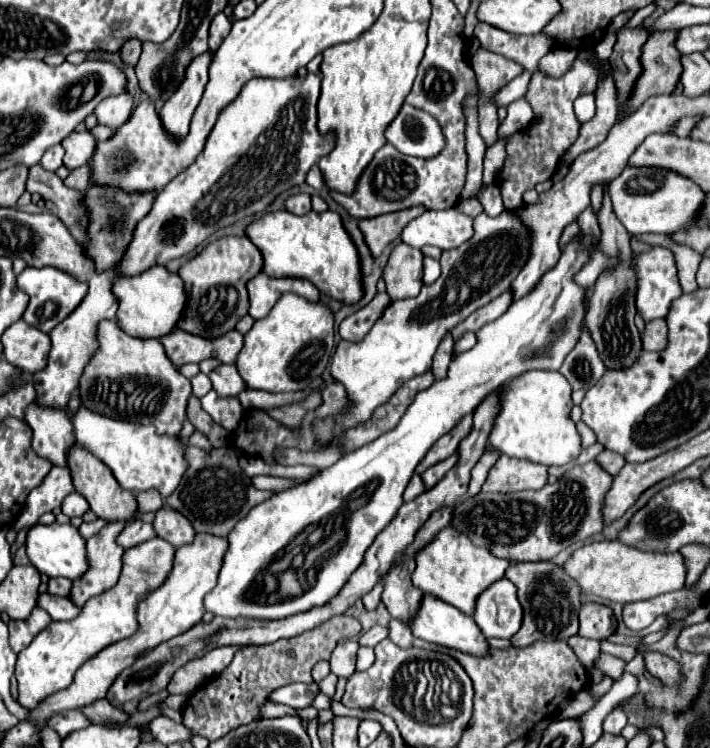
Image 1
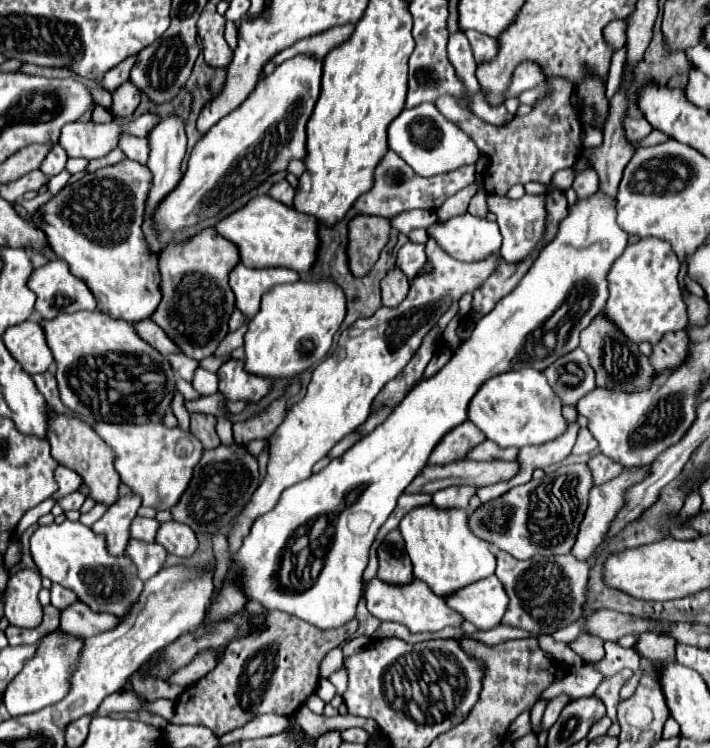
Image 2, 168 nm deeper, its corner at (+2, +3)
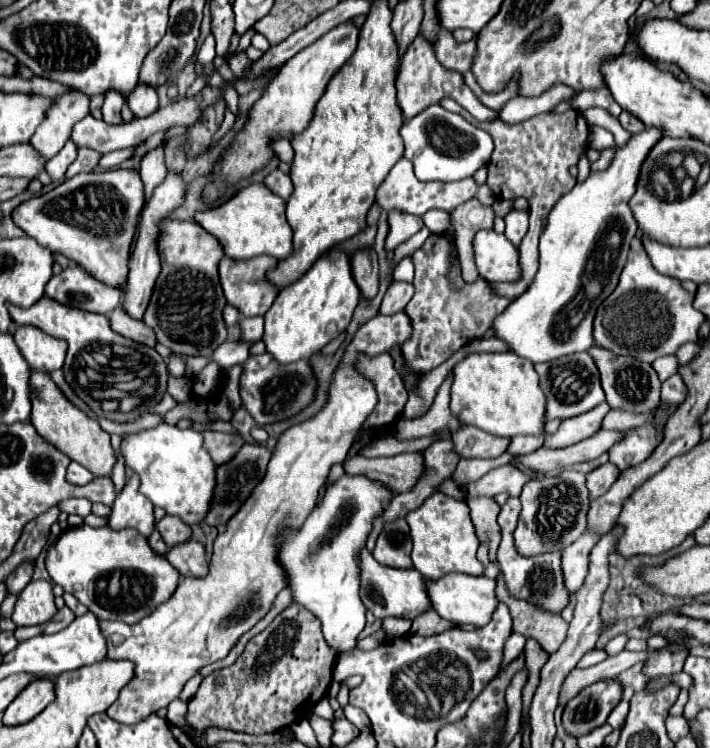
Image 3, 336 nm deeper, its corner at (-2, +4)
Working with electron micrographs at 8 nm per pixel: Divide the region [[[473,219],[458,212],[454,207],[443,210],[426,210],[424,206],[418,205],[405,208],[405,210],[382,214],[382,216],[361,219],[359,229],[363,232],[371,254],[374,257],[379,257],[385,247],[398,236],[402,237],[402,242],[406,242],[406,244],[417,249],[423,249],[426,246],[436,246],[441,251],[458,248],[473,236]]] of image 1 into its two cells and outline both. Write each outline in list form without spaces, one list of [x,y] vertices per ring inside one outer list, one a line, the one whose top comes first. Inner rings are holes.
[[[418,205],[412,206],[412,208],[405,208],[405,210],[382,214],[382,216],[361,219],[359,221],[359,229],[363,232],[371,254],[374,257],[379,257],[385,247],[400,236],[404,226],[407,226],[407,223],[421,216],[425,211],[424,206]]]
[[[454,207],[426,210],[404,226],[400,237],[402,242],[417,249],[426,246],[436,246],[441,251],[458,248],[473,236],[473,219]]]

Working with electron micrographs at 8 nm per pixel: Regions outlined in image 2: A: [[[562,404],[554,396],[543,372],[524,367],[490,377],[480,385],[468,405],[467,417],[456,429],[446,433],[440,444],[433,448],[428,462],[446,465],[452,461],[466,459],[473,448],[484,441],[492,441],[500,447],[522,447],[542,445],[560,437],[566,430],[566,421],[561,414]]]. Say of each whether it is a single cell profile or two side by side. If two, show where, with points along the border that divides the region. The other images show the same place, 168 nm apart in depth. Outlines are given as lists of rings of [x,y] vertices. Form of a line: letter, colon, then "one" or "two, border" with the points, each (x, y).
A: two, border (468, 420), (479, 429), (487, 439)

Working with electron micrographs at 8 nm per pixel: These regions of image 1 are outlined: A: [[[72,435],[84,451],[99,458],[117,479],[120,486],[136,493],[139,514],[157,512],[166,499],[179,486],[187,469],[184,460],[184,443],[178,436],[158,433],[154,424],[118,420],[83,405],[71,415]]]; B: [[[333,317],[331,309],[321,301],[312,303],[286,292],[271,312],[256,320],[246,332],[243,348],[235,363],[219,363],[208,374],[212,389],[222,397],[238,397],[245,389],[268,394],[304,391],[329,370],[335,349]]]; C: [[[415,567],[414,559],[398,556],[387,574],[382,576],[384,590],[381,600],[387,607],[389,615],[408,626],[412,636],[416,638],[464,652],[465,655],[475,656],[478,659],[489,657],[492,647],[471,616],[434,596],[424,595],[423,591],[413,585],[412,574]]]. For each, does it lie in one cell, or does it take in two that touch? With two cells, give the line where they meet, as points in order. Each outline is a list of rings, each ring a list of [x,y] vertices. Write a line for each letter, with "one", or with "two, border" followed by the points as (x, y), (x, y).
A: two, border (136, 493), (153, 487), (163, 499)
B: two, border (234, 363), (238, 375), (246, 388)
C: two, border (424, 595), (416, 614), (408, 626)

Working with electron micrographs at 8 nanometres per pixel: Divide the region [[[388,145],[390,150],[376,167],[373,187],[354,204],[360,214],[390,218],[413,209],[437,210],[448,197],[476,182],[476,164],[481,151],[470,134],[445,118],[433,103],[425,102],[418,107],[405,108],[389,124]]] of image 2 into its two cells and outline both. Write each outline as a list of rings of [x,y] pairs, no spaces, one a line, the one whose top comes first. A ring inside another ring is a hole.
[[[428,102],[418,107],[405,108],[389,124],[388,145],[420,177],[434,177],[476,165],[482,155],[470,134],[445,118],[435,104]]]
[[[389,150],[380,165],[376,167],[373,187],[357,199],[354,208],[360,214],[384,218],[394,217],[413,209],[437,210],[442,207],[448,197],[476,182],[475,177],[476,165],[469,165],[434,177],[420,177],[414,173],[413,169],[410,169],[409,165],[405,164],[397,153]]]

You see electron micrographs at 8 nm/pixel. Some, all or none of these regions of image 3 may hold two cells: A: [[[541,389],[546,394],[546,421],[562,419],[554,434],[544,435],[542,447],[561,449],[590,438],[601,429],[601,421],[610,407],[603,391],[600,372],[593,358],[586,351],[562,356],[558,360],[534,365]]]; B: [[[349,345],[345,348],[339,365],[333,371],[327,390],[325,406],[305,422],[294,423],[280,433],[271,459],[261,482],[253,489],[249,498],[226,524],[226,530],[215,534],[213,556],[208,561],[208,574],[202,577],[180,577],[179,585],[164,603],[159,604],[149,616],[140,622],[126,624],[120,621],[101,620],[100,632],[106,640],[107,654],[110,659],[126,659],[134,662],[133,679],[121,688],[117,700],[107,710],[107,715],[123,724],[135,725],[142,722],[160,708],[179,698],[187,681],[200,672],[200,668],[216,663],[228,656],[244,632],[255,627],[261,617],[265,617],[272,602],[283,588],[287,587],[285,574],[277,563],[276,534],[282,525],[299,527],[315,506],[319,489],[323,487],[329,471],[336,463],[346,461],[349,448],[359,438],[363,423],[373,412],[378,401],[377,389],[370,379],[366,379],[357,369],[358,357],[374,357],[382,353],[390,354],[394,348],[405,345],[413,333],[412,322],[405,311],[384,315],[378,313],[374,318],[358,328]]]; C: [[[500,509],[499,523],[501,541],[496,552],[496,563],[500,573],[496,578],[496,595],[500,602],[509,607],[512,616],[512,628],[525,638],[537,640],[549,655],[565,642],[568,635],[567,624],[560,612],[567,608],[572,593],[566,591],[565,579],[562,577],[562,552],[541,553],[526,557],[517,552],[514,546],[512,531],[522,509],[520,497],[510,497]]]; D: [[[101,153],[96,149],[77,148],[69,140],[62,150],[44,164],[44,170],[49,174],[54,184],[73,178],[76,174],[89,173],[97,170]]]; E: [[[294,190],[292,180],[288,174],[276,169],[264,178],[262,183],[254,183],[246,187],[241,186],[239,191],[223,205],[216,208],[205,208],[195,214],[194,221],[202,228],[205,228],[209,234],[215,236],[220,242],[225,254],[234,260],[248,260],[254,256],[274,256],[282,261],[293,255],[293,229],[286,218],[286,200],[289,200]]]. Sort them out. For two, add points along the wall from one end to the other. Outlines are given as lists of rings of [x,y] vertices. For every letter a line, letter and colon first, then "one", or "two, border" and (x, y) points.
A: two, border (605, 401), (582, 413), (562, 420)
B: one
C: two, border (501, 572), (504, 586), (512, 596), (525, 599), (547, 611), (559, 613)
D: two, border (78, 148), (75, 158), (64, 171), (64, 178)
E: two, border (263, 181), (274, 192), (285, 201)

